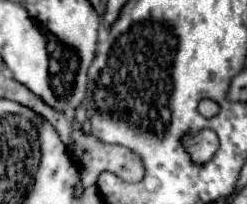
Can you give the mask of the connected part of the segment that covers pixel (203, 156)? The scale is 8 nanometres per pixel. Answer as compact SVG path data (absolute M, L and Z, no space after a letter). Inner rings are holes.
M201 129L197 133L185 135L183 145L185 145L185 151L189 153L191 161L199 165L199 161L207 161L207 157L215 155L215 151L219 147L219 139L217 139L215 131Z

